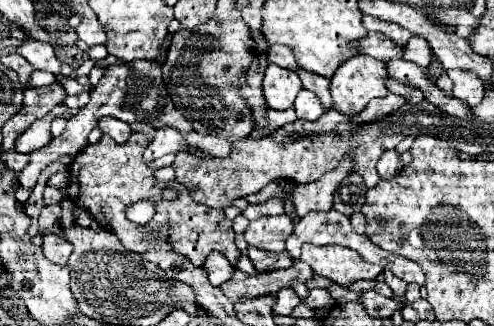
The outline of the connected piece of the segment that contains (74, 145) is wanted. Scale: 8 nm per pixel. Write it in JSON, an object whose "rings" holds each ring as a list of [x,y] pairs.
{"rings":[[[136,59],[136,61],[128,61],[128,63],[116,63],[104,69],[104,77],[102,81],[94,87],[90,103],[86,107],[82,107],[78,111],[78,115],[74,115],[72,119],[68,119],[68,127],[62,135],[54,137],[46,147],[32,151],[30,153],[30,163],[20,171],[18,181],[22,187],[32,189],[40,177],[40,173],[54,161],[62,159],[62,157],[70,157],[74,159],[82,149],[86,149],[88,145],[88,133],[94,129],[94,123],[104,117],[110,115],[114,119],[126,121],[126,123],[146,123],[152,125],[154,129],[160,127],[174,127],[178,129],[180,135],[186,135],[192,129],[192,123],[172,105],[172,99],[168,97],[164,79],[162,79],[162,65],[158,61],[146,61],[146,59]]]}

